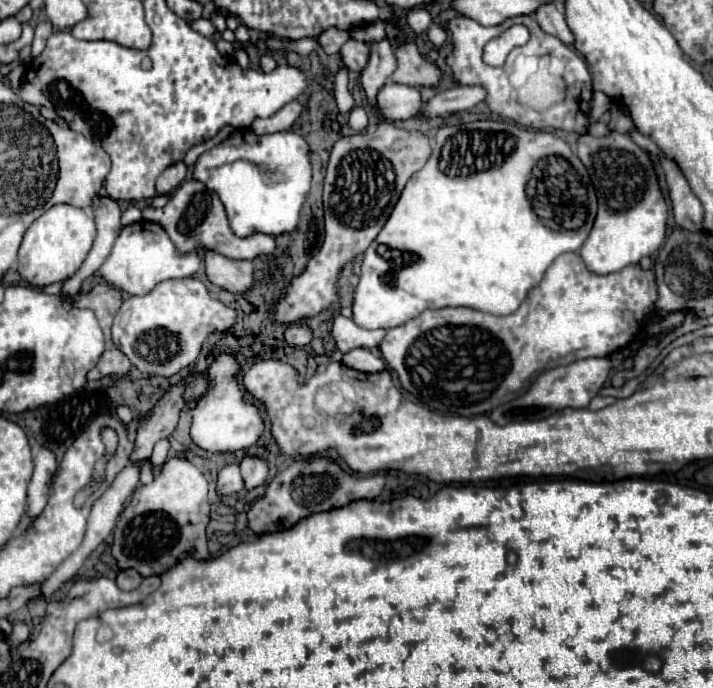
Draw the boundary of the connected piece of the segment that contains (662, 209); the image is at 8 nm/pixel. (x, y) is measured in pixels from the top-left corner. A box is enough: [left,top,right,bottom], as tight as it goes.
[577,130,669,274]

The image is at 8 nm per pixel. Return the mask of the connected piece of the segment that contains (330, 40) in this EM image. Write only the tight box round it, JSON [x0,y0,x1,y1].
[317,28,349,54]

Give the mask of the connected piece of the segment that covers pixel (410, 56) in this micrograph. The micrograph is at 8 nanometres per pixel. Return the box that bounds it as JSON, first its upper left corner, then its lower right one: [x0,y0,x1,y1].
[391,44,443,88]

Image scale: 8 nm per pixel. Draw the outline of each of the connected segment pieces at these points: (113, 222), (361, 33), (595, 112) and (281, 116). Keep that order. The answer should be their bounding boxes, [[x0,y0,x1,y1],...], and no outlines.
[[61,196,121,298],[351,22,385,44],[589,92,611,124],[251,100,303,134]]

